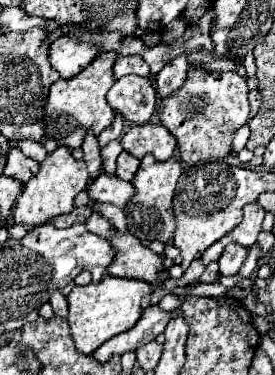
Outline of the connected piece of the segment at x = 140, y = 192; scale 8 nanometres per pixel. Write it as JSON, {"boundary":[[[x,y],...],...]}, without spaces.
{"boundary":[[[145,155],[141,159],[139,171],[135,173],[135,179],[131,185],[135,187],[133,199],[125,203],[125,215],[127,215],[127,229],[139,237],[141,241],[169,241],[175,231],[175,219],[173,219],[173,191],[177,185],[177,179],[181,177],[181,163],[177,159],[169,161],[157,161],[153,155]]]}

